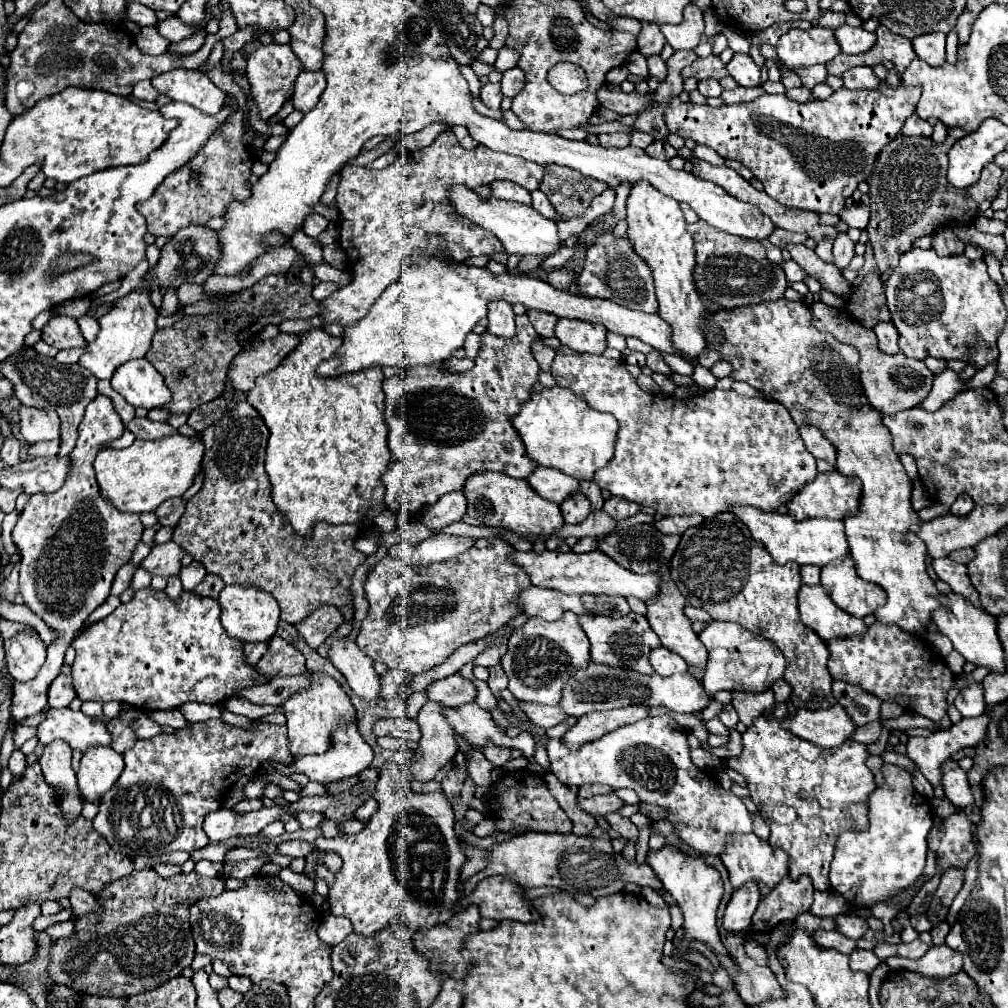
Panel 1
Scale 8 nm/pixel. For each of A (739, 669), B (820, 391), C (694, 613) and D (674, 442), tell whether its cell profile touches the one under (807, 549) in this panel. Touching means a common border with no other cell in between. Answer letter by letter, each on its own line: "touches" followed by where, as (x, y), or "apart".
A: apart
B: touches (845, 537)
C: apart
D: touches (752, 506)

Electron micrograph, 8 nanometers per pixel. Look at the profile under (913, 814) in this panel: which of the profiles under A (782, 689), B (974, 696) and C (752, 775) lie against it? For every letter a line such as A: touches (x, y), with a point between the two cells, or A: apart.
A: apart
B: apart
C: touches (846, 830)

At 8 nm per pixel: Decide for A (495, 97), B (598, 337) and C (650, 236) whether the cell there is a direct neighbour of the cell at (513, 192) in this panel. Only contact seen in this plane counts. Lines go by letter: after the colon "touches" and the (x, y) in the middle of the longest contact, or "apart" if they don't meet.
A: apart
B: apart
C: apart

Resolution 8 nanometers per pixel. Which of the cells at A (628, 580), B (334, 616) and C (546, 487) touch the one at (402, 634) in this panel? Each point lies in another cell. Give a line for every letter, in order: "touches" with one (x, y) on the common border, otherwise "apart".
A: touches (523, 568)
B: apart
C: apart

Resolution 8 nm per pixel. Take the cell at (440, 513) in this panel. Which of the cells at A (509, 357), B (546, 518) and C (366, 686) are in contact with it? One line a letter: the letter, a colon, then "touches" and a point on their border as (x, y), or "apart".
A: touches (441, 496)
B: touches (465, 500)
C: apart

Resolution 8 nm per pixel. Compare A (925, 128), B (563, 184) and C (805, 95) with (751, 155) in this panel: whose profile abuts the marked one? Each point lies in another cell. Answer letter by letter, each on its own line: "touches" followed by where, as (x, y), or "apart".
A: touches (905, 121)
B: apart
C: touches (797, 100)

